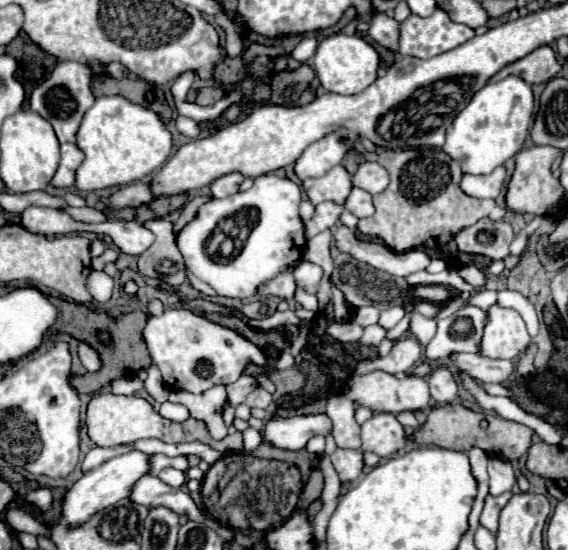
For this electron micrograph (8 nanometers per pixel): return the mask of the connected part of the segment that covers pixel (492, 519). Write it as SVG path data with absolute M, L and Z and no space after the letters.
M487 496L485 500L485 508L481 512L481 526L485 526L487 530L491 530L491 534L497 534L497 520L499 520L499 514L501 514L501 508L505 508L505 504L509 502L509 496L499 496L499 498L493 498L493 496Z

